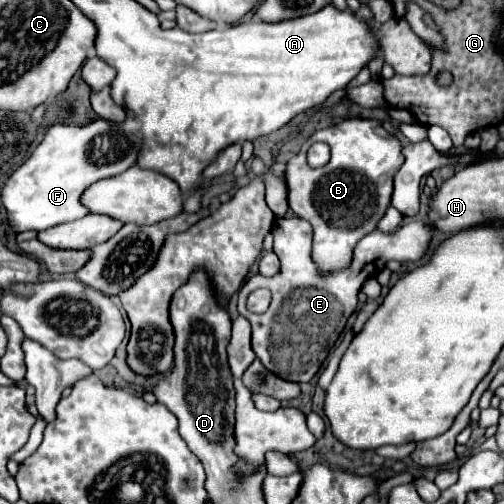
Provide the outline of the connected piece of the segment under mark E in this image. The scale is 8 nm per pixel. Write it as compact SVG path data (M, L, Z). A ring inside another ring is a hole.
M283 217L273 225L273 251L279 255L281 269L273 277L253 275L239 289L237 309L251 323L253 329L253 351L261 363L279 375L281 379L305 383L311 381L325 361L329 349L341 335L347 319L357 307L357 293L369 275L381 271L383 263L395 261L417 261L427 251L431 239L431 225L425 221L409 221L401 225L395 233L371 231L365 235L353 251L353 263L349 269L321 279L317 267L311 261L311 225L299 217ZM267 287L273 295L271 307L263 315L253 315L245 309L247 295L253 289Z

